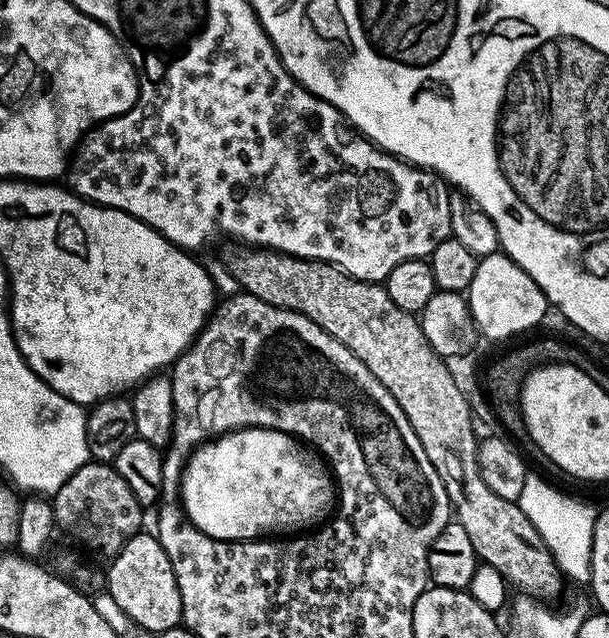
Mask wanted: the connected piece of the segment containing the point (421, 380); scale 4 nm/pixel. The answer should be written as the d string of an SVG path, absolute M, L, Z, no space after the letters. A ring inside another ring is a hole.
M234 247L237 247L234 251L223 255L223 262L244 294L259 297L267 305L297 311L315 321L319 329L347 345L379 377L391 397L399 401L399 409L407 413L407 421L411 421L411 429L415 429L415 437L419 437L419 445L427 453L427 461L435 465L447 489L455 522L467 529L467 538L475 545L478 560L494 567L506 584L514 583L520 594L553 601L549 599L560 593L563 584L561 570L542 543L535 525L523 513L520 502L504 499L487 489L477 460L479 435L473 432L469 403L456 377L449 372L450 364L435 354L423 337L418 316L399 309L381 283L353 279L329 263L296 259L282 251Z

